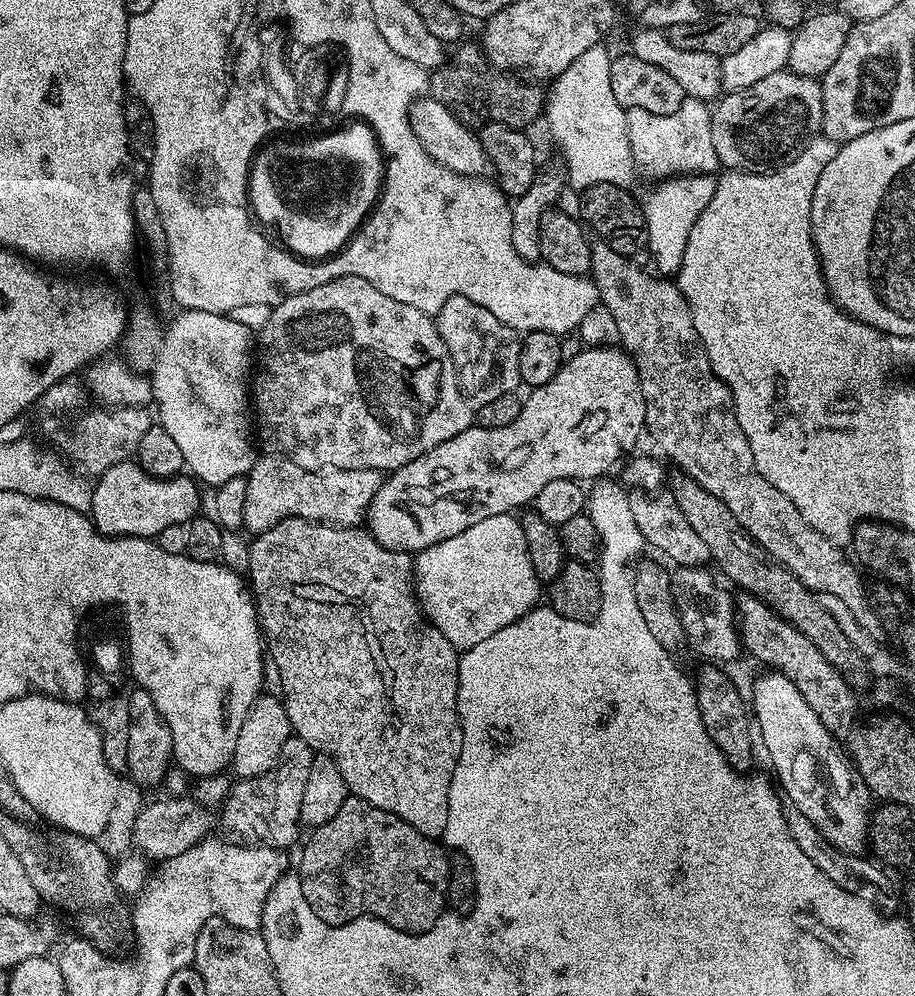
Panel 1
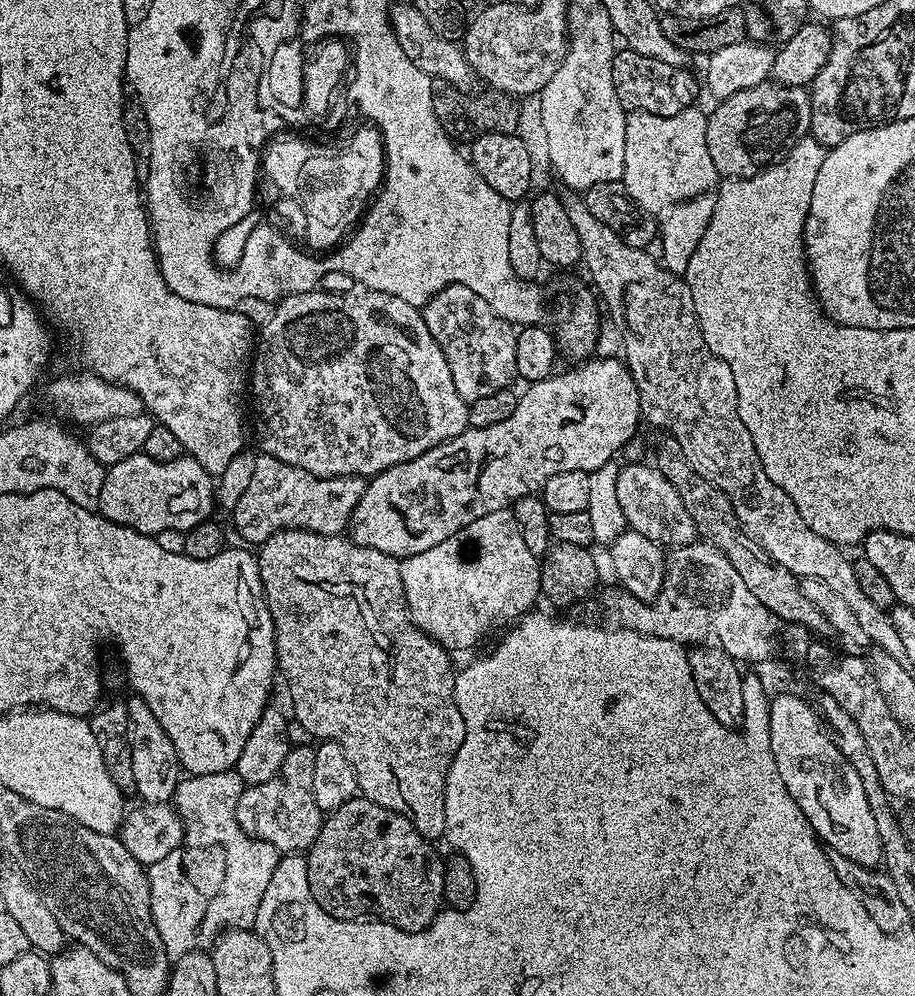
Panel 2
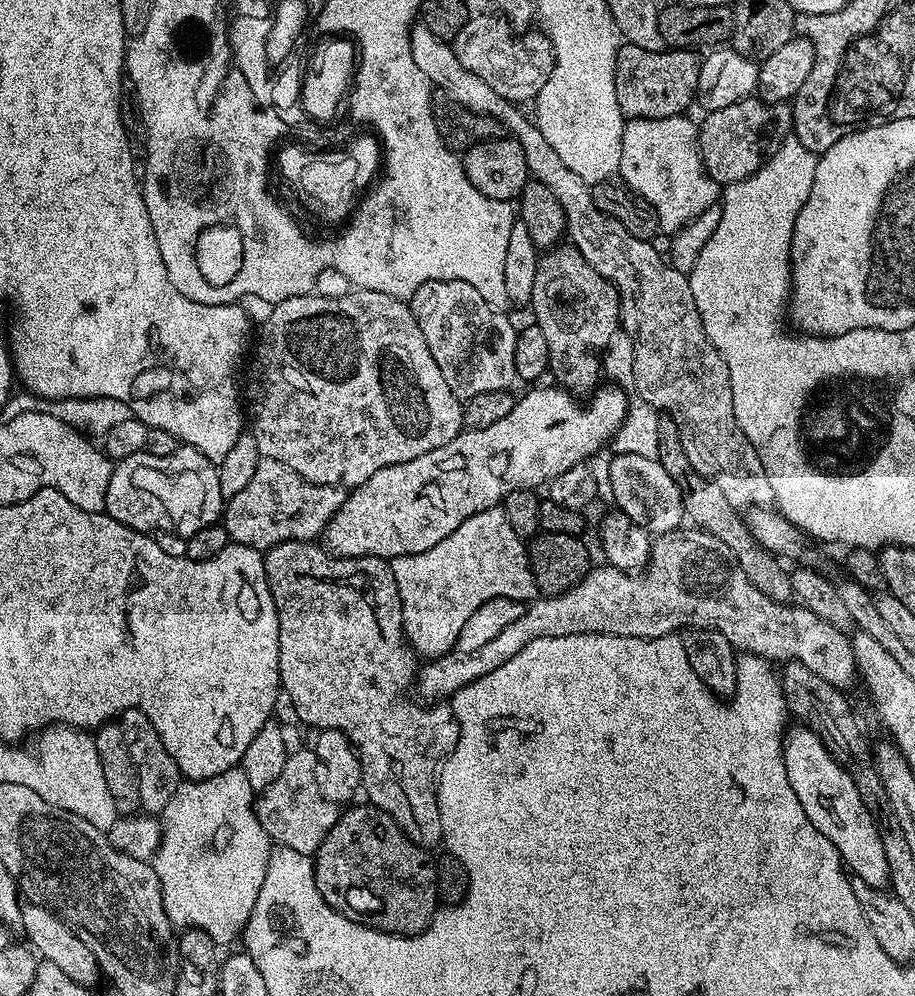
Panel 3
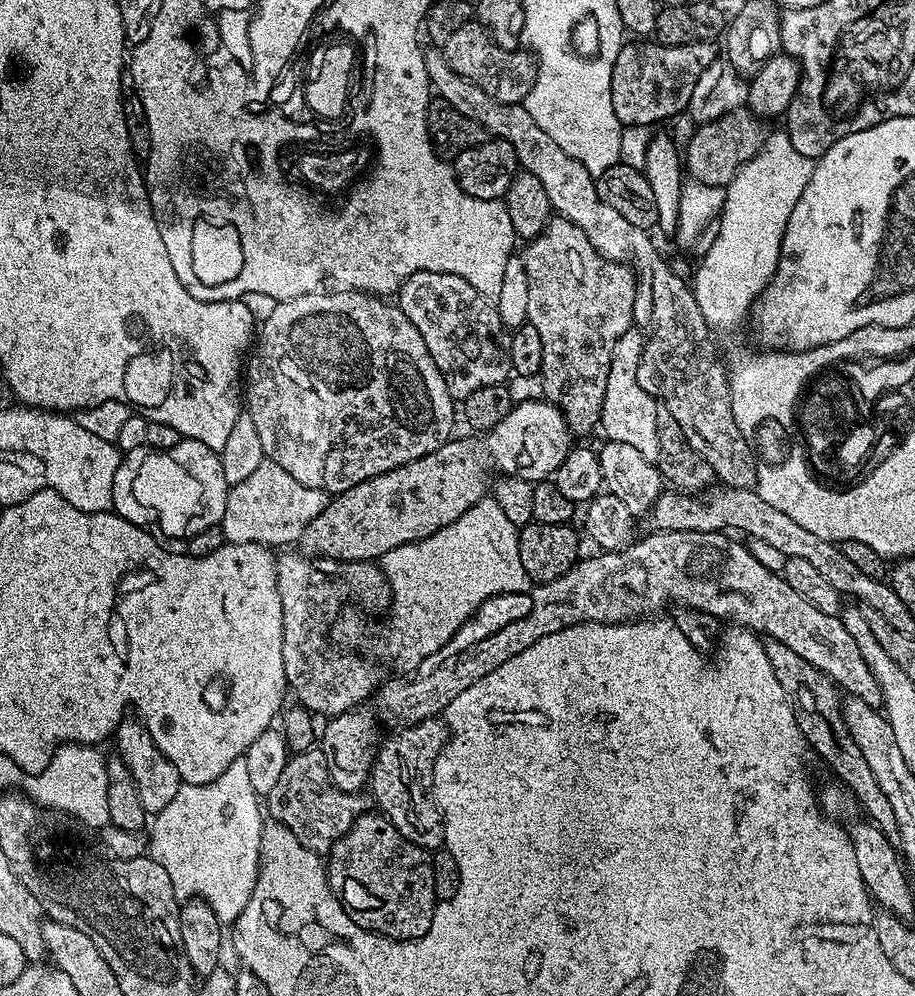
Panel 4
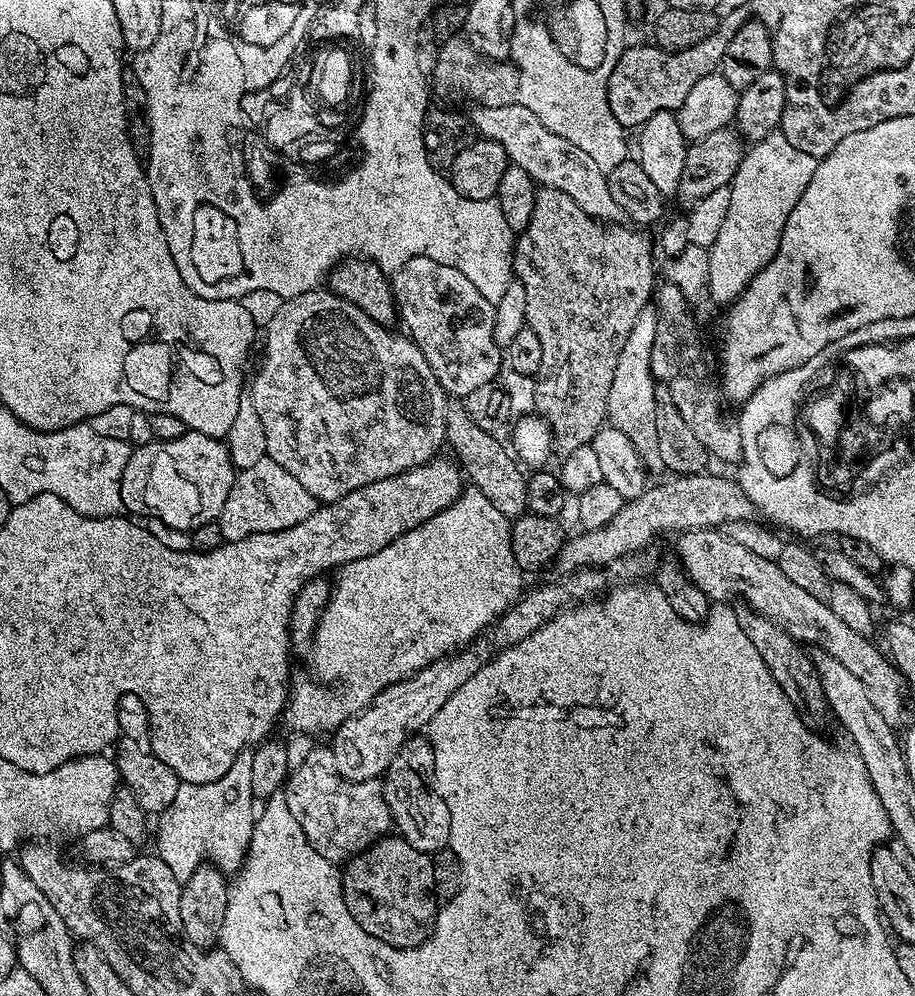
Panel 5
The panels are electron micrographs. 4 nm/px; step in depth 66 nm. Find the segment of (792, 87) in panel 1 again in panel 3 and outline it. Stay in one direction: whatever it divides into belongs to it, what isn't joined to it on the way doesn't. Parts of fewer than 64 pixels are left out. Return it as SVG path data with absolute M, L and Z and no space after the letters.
M755 95L734 102L734 106L708 112L705 117L698 124L700 153L708 176L721 186L753 176L780 149L782 142L793 135L791 107L787 103L770 104Z

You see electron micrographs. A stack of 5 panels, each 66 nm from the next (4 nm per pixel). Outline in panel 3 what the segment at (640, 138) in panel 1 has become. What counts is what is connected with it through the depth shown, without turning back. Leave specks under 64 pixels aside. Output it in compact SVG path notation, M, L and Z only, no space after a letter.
M687 115L670 118L642 118L628 120L622 130L622 158L619 179L640 199L647 201L655 210L659 229L670 236L678 233L687 223L696 219L708 207L717 205L722 196L722 186L708 176L700 153L700 134L697 121L687 120Z

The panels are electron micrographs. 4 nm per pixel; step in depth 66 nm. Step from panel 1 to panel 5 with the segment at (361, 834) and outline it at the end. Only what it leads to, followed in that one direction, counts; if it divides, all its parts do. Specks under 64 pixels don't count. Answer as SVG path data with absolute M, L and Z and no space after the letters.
M389 834L376 840L372 843L372 847L351 857L342 868L346 910L350 910L354 922L358 922L358 926L362 926L366 934L395 948L416 948L422 942L426 942L426 938L430 938L436 925L438 911L438 901L436 893L432 890L433 886L434 866L431 855L422 850L414 850L414 846L410 846L410 842L406 842L399 834Z

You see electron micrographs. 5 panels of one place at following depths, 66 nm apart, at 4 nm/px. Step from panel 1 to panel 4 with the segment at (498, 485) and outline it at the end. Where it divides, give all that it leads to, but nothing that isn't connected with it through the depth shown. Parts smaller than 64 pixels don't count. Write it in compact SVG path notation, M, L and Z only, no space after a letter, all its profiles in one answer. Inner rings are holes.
M543 398L524 400L521 404L519 401L510 414L506 414L506 418L492 428L490 439L496 451L496 464L501 468L499 471L533 482L549 479L558 466L562 466L574 444L573 433L569 432L564 416ZM453 438L414 462L333 495L326 510L306 526L298 544L313 558L376 562L398 546L450 526L485 496L484 468L475 450L466 441Z

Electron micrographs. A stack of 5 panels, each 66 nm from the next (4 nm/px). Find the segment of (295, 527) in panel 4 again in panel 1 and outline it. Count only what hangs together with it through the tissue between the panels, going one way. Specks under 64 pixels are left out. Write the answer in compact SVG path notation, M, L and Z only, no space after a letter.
M276 454L257 455L246 477L244 528L259 534L286 518L306 518L321 524L354 528L365 523L368 507L378 494L381 473L374 470L325 470L311 472Z

